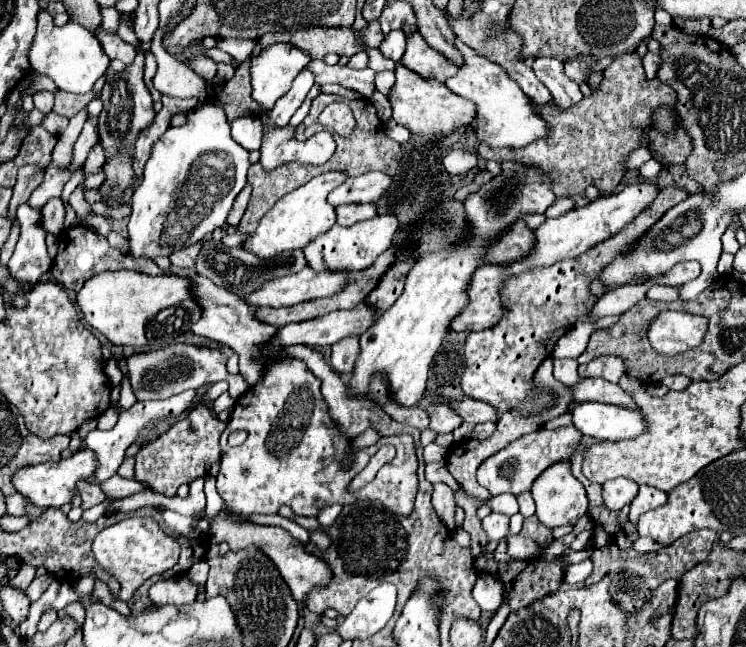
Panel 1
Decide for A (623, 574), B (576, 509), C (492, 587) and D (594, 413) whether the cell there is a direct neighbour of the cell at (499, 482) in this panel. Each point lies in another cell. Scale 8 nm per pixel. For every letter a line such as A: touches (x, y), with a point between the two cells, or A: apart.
A: touches (577, 447)
B: touches (547, 468)
C: apart
D: touches (577, 429)

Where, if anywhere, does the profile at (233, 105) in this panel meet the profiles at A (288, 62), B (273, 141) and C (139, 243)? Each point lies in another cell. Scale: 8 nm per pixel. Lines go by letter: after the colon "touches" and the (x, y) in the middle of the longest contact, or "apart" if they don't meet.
A: touches (252, 88)
B: apart
C: touches (220, 108)

